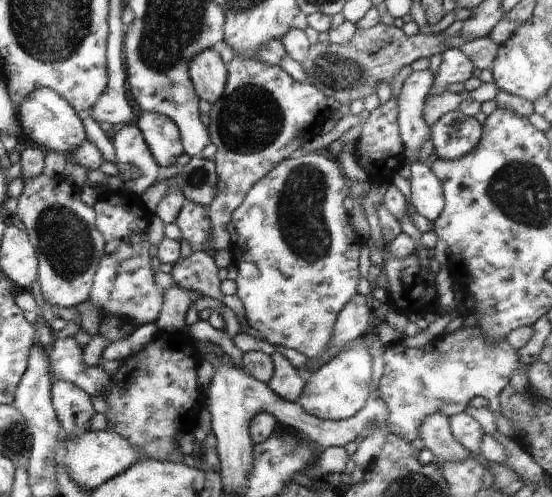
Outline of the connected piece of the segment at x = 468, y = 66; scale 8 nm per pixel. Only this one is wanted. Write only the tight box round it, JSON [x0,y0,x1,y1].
[430,49,475,95]

